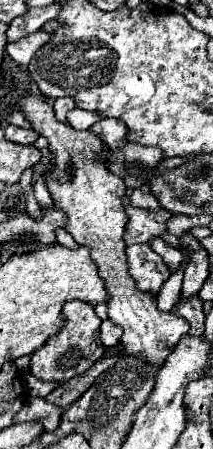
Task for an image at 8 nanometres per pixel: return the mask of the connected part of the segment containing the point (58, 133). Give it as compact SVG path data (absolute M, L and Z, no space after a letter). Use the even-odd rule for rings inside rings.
M22 97L22 113L32 121L34 129L50 143L50 151L56 159L56 169L48 179L48 191L56 207L66 213L66 231L74 237L76 243L90 249L90 255L98 267L98 275L102 277L104 287L108 291L108 317L124 329L120 343L130 355L142 355L150 363L164 363L170 351L174 351L174 347L178 345L180 337L188 331L188 323L182 317L158 311L156 299L134 291L134 281L126 271L126 245L122 239L126 227L126 213L122 207L126 185L122 183L122 179L116 179L116 175L110 175L104 163L94 161L104 147L102 139L90 133L88 129L78 131L70 125L60 123L54 117L52 105L44 97ZM66 173L72 175L72 181L60 183L58 177Z

